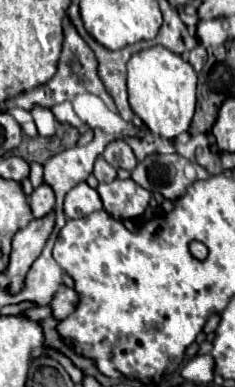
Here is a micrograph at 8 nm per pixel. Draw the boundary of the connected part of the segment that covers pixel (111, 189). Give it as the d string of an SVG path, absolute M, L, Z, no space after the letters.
M116 178L108 184L98 184L96 190L104 202L106 212L110 212L114 218L136 218L146 210L150 202L150 192L136 184L132 178Z

